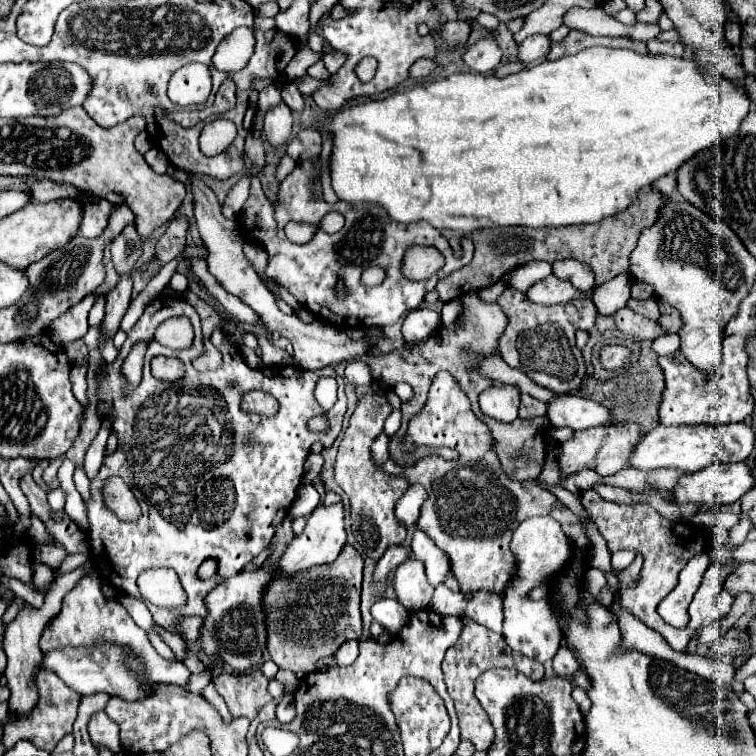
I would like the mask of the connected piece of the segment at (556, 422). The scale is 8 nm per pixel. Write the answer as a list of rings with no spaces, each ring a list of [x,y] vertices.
[[[558,395],[548,401],[548,419],[552,427],[572,427],[574,431],[592,429],[610,423],[610,413],[600,403],[578,395]]]

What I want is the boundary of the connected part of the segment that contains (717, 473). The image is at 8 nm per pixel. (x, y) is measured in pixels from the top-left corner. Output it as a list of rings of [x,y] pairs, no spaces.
[[[716,463],[696,473],[686,473],[678,479],[676,487],[672,489],[670,503],[696,503],[696,505],[732,505],[734,501],[742,499],[744,493],[748,493],[754,487],[754,477],[746,463]]]

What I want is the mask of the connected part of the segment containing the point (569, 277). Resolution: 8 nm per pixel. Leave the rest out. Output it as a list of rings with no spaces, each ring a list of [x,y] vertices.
[[[562,259],[554,263],[554,275],[558,279],[570,281],[576,289],[590,293],[594,287],[594,275],[592,269],[576,259]]]

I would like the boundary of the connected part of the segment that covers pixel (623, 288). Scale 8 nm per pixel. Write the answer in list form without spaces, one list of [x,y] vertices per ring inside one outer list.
[[[616,275],[608,283],[596,287],[592,291],[592,299],[598,313],[610,317],[618,309],[622,309],[630,299],[630,283],[630,275]]]

